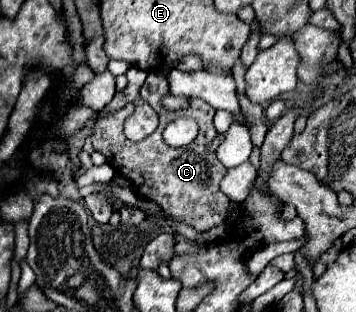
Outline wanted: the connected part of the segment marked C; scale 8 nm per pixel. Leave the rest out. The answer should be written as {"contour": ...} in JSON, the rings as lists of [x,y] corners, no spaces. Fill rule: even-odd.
{"contour":[[[150,73],[144,87],[142,87],[142,99],[148,101],[154,111],[160,115],[160,125],[158,129],[148,135],[142,141],[130,141],[124,135],[124,119],[134,111],[134,105],[128,103],[124,109],[116,111],[114,115],[104,117],[102,121],[96,121],[94,125],[94,135],[92,135],[92,145],[94,149],[100,147],[110,147],[110,155],[106,155],[108,163],[114,167],[116,175],[128,181],[128,187],[144,201],[156,203],[164,213],[172,215],[176,221],[182,221],[186,225],[192,225],[198,231],[208,231],[212,227],[218,227],[220,223],[226,221],[228,209],[230,209],[230,197],[220,191],[220,181],[226,175],[226,167],[218,161],[216,153],[208,149],[208,143],[218,135],[212,123],[214,117],[214,107],[210,107],[206,101],[192,97],[188,107],[178,109],[178,111],[168,111],[162,105],[162,99],[170,93],[170,85],[166,77]],[[176,117],[192,117],[200,125],[198,139],[194,139],[186,147],[170,147],[162,139],[164,127],[170,123],[170,119]]]}

